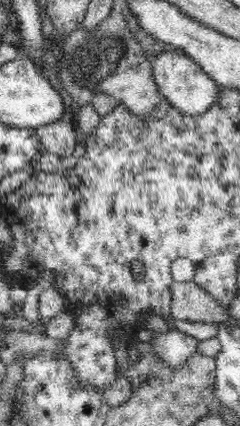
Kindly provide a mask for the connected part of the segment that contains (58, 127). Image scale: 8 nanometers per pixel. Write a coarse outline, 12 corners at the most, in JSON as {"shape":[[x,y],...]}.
{"shape":[[63,120],[36,128],[44,149],[60,157],[76,147],[76,125]]}

